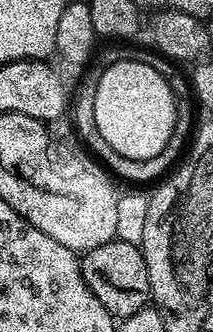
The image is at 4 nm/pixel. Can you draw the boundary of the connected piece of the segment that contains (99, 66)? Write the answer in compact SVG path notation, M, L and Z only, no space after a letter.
M116 42L111 46L101 47L99 51L95 53L94 59L83 69L83 72L85 71L84 77L80 80L80 89L74 92L74 103L70 108L70 116L72 112L72 120L76 123L77 134L88 143L89 150L87 151L91 153L109 173L115 174L115 172L117 172L124 180L133 180L136 184L149 183L148 185L151 185L153 182L167 177L169 173L173 171L174 165L181 159L182 153L185 151L186 145L193 135L192 104L194 108L194 93L189 77L185 75L185 73L183 76L183 74L176 69L179 67L177 67L173 61L169 60L167 56L154 55L151 47L148 47L149 49L140 48L137 52L134 52L135 59L146 62L147 64L151 63L154 66L154 70L158 70L158 74L162 74L162 78L166 78L166 82L170 86L170 90L176 99L176 121L174 122L174 130L170 134L166 146L162 146L162 150L158 154L154 154L154 158L134 161L130 158L126 158L122 154L118 154L118 150L114 150L110 146L110 142L106 142L106 138L102 138L102 134L98 134L98 126L94 122L94 90L98 90L98 78L102 78L104 71L116 60L125 59L126 52L124 52L124 48L125 45L123 43Z

